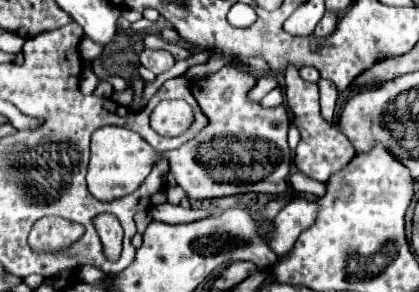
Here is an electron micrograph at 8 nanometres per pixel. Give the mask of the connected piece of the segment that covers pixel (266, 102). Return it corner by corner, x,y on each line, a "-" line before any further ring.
273,88
263,100
261,100
261,106
263,108
275,108
275,106
281,106
283,104
283,90
281,88

